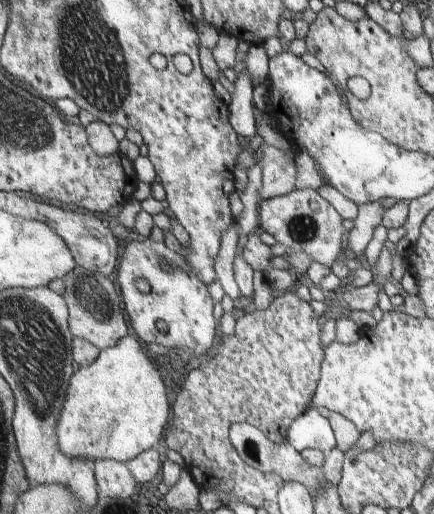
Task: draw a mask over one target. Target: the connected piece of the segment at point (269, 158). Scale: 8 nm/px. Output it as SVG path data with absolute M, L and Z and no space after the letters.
M263 143L260 149L263 156L260 160L262 188L259 191L259 203L263 199L282 196L296 190L295 182L301 178L294 161L297 149L292 145L293 157L288 157L285 151L271 144Z

